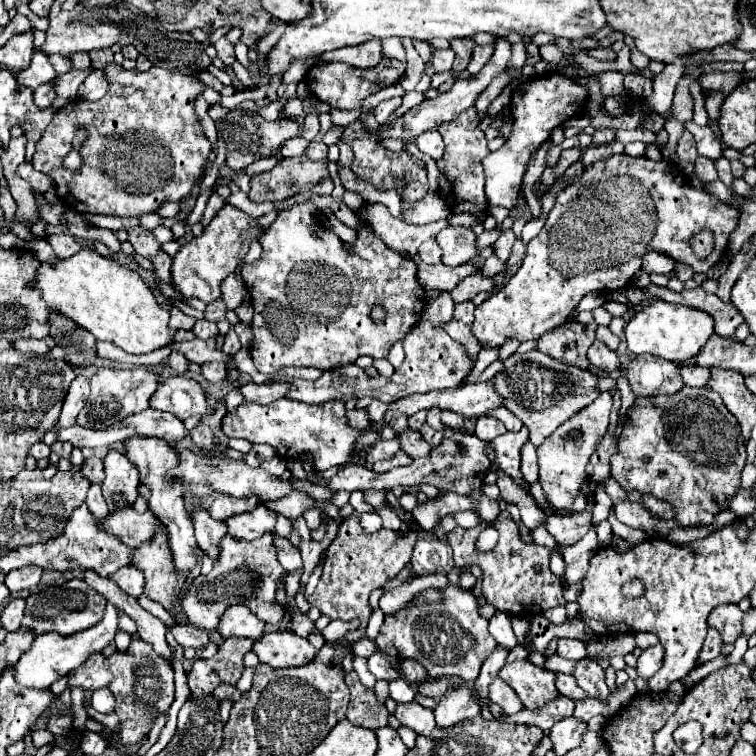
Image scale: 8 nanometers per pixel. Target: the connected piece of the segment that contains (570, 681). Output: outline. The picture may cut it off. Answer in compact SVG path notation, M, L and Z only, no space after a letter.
M557 674L557 686L559 692L571 700L585 700L587 692L577 684L573 674Z

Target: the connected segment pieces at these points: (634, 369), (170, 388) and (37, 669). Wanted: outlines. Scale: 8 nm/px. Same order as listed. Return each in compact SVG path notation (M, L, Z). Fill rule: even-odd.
M649 354L637 356L629 368L623 370L623 376L629 378L635 396L675 394L685 386L673 362L663 362L663 358L651 358Z
M187 376L167 378L151 396L149 404L155 410L165 410L175 414L179 420L185 420L189 416L205 416L211 414L213 410L199 382Z
M107 604L103 620L87 630L81 630L79 634L71 634L71 636L39 634L33 646L15 664L15 678L21 686L27 686L27 688L49 688L57 678L77 670L91 654L97 654L107 644L111 644L117 632L119 632L119 614L111 604Z

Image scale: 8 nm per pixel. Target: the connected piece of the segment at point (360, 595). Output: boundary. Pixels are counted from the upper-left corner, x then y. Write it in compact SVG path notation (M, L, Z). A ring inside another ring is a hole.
M353 514L345 518L339 526L337 538L331 542L327 550L327 560L323 564L321 580L315 588L315 592L307 598L311 606L317 606L321 614L329 616L331 620L341 618L345 622L359 620L359 626L355 630L349 630L345 634L347 642L355 642L365 636L365 626L371 616L371 608L367 604L369 594L377 588L381 588L387 580L391 580L409 560L415 546L417 534L409 530L409 534L401 534L399 530L385 530L381 528L375 534L369 534L361 528L359 518Z

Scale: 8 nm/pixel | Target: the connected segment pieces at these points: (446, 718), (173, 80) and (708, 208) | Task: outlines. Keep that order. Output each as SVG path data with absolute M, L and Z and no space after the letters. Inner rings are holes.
M457 686L437 702L433 712L439 728L451 728L467 718L477 716L481 712L481 704L477 704L469 688Z
M109 64L105 68L109 80L109 92L97 100L73 100L61 110L55 112L55 118L49 122L43 138L37 142L37 152L33 156L35 170L51 176L57 184L57 194L77 212L91 214L109 214L109 216L141 216L155 212L165 200L183 200L191 194L193 186L201 182L205 174L205 162L211 152L211 142L205 138L203 128L193 112L193 102L201 94L203 84L195 76L185 76L167 68L151 68L139 72L137 68L125 70L119 64ZM85 128L87 138L81 146L81 156L85 160L83 168L73 174L63 168L63 158L73 144L77 130Z
M673 176L669 180L665 180L665 178L647 180L647 194L651 194L651 198L655 198L655 214L659 214L659 222L655 222L655 238L651 238L651 246L647 246L647 252L651 252L651 250L663 252L663 254L671 256L675 262L689 264L695 272L707 272L711 266L715 266L723 258L723 250L727 250L729 234L735 230L737 218L739 218L739 208L735 204L725 204L725 202L713 200L713 198L709 198L709 194L705 194L705 190L695 190L685 180L681 184ZM703 230L709 230L715 240L713 254L705 260L695 256L695 252L691 248L691 238Z

